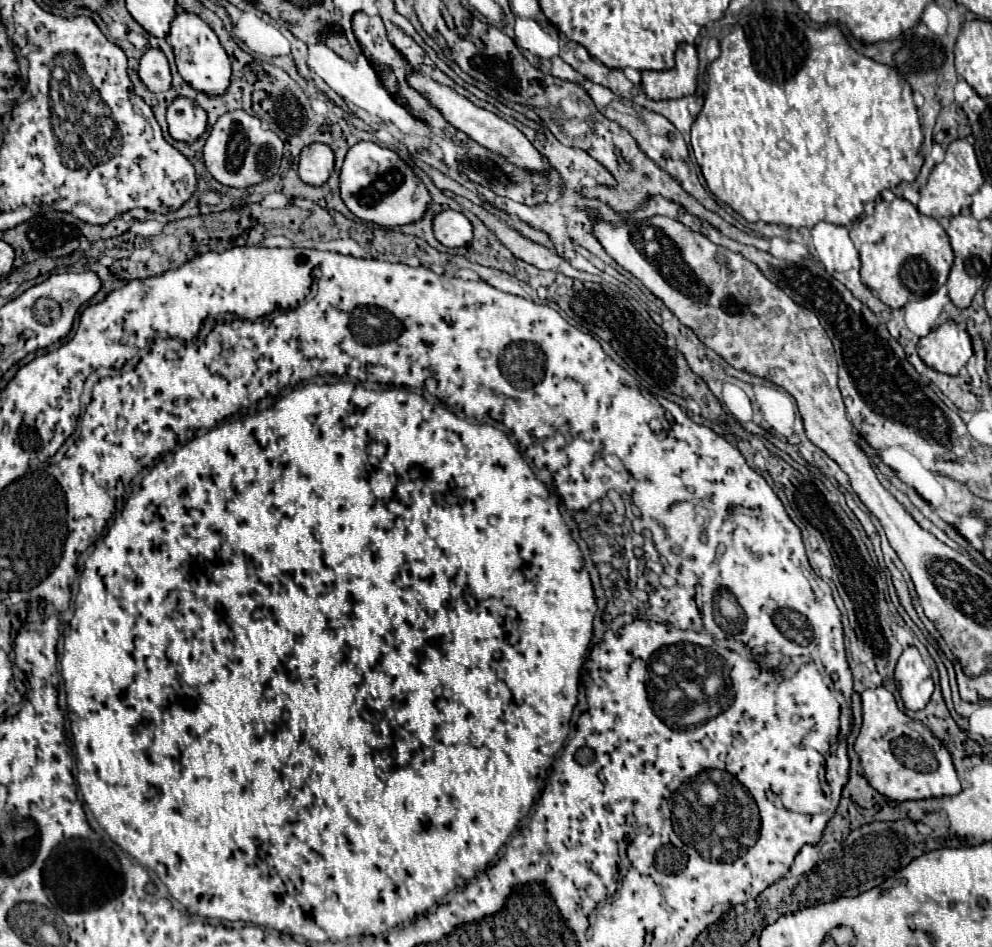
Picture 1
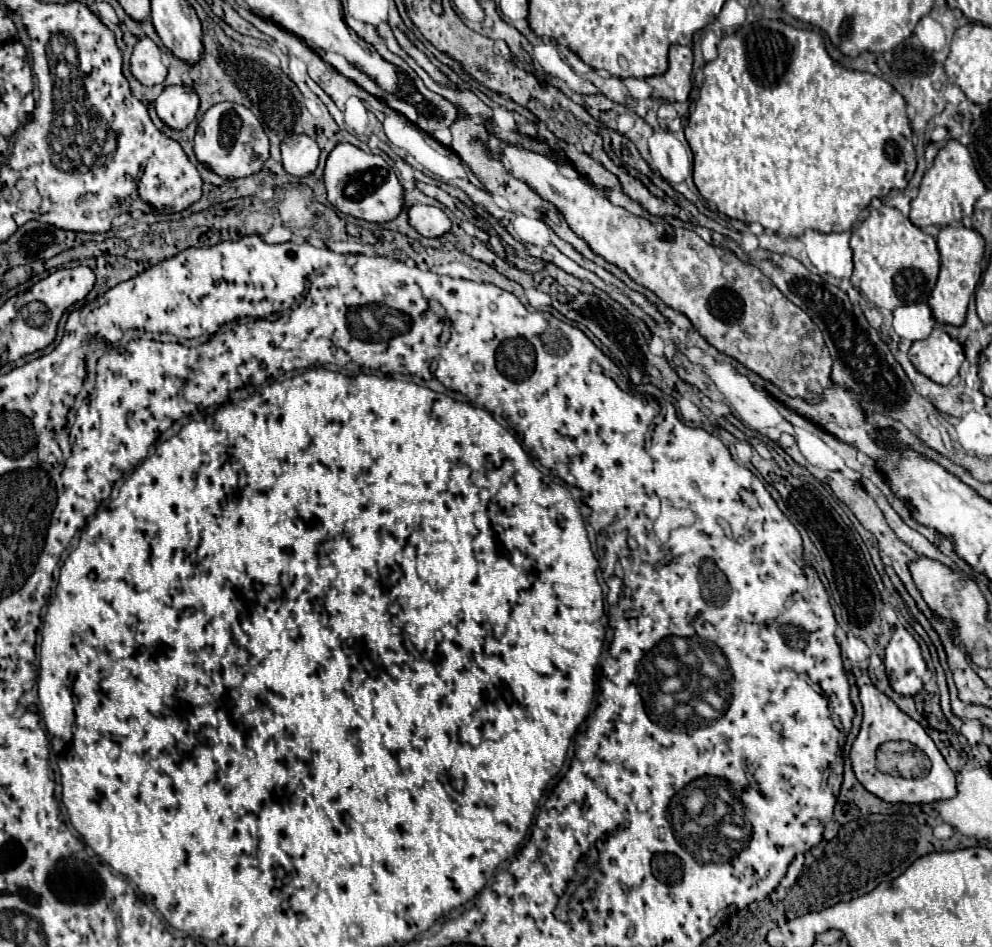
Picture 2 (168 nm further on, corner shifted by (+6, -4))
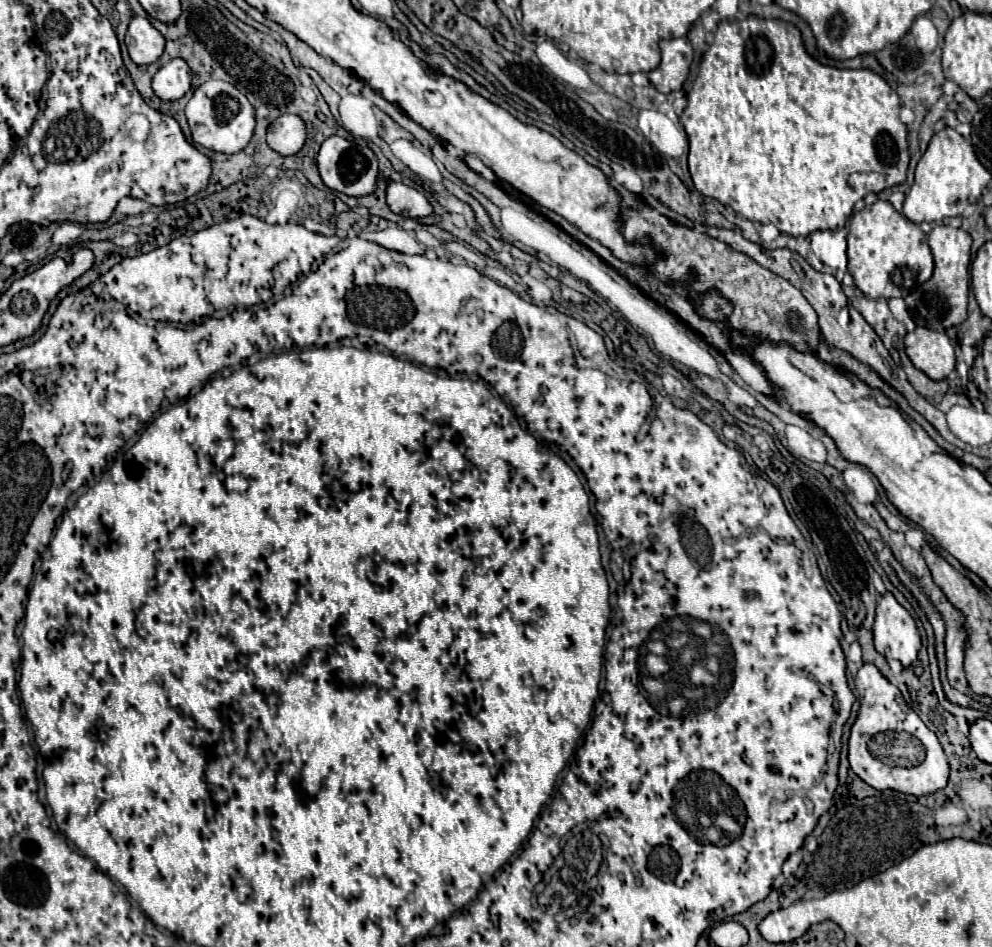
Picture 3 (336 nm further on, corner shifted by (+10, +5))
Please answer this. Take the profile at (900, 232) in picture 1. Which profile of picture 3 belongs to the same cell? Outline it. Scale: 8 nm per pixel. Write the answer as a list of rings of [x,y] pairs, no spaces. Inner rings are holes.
[[[885,200],[853,214],[847,232],[847,258],[847,270],[855,286],[869,298],[905,298],[933,272],[933,256],[925,234]]]

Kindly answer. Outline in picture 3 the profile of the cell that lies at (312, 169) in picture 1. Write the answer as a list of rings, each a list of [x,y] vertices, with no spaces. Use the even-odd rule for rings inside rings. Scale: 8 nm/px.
[[[283,114],[277,120],[273,120],[267,128],[267,144],[283,154],[291,156],[301,150],[305,144],[305,124],[295,114]]]

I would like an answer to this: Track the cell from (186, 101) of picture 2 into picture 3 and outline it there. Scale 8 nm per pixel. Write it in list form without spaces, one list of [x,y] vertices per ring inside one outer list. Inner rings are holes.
[[[181,58],[163,64],[153,76],[153,90],[161,100],[177,100],[191,90],[191,68]]]

